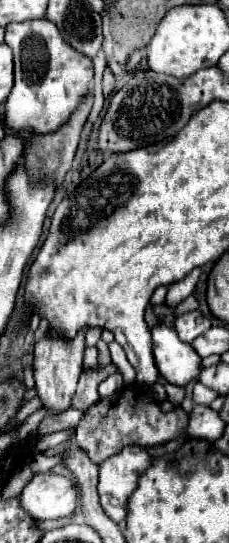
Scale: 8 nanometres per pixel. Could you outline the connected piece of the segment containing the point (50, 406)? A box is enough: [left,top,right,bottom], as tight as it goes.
[34,332,84,414]

